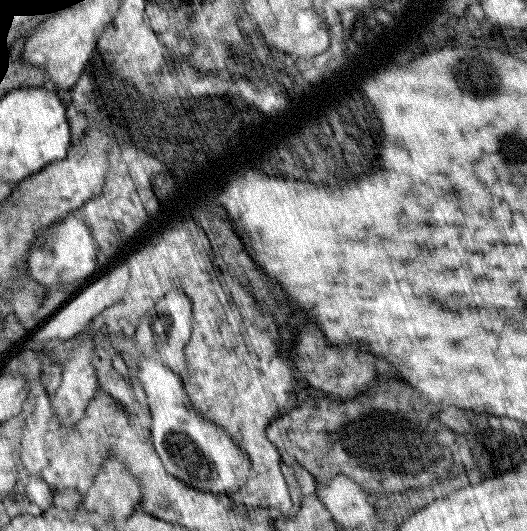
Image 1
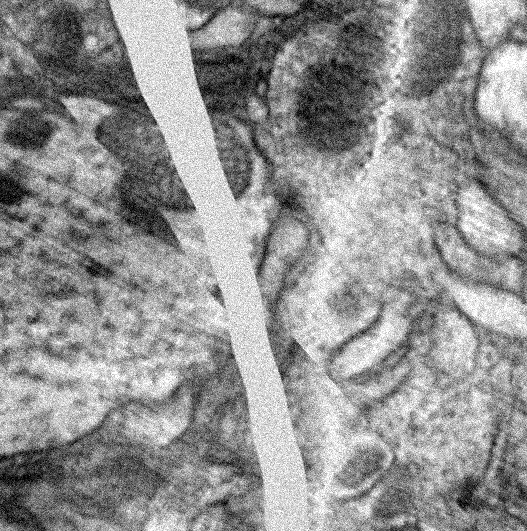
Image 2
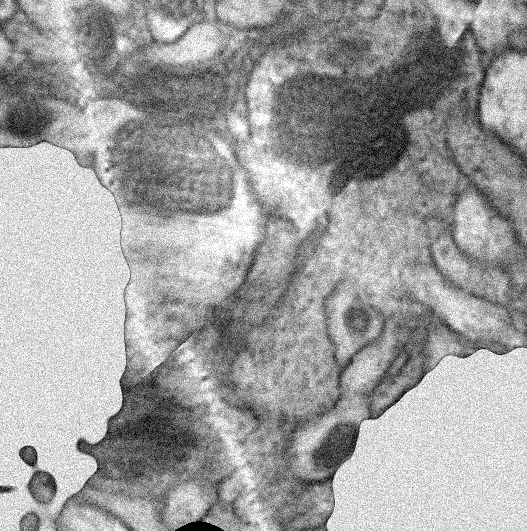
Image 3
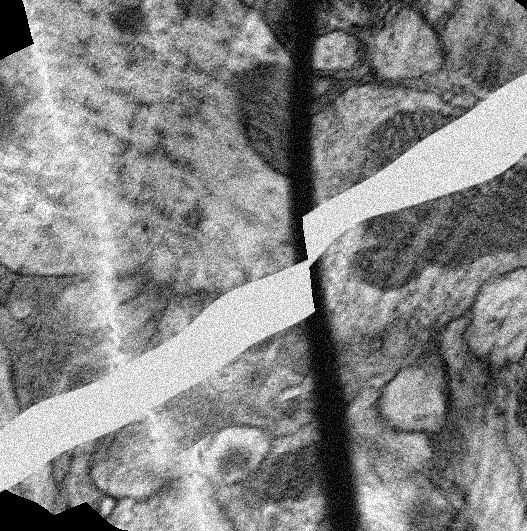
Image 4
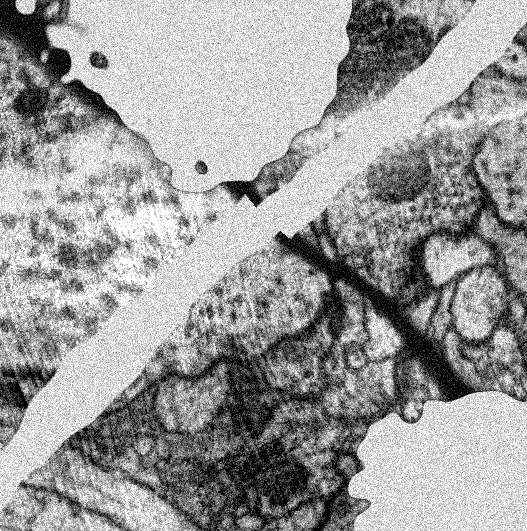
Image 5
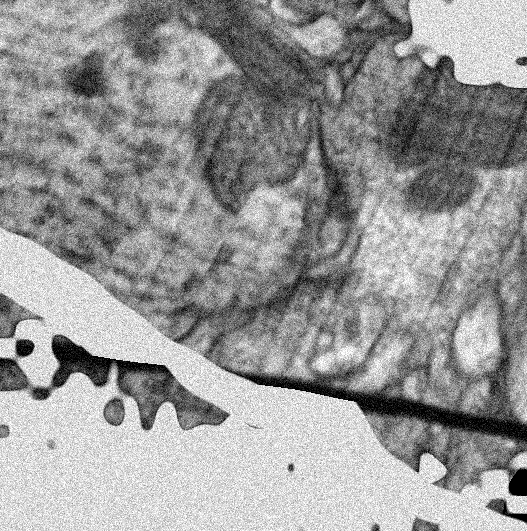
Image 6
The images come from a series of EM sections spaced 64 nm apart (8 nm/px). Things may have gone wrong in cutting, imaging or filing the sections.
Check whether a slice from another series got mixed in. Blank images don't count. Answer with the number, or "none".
none

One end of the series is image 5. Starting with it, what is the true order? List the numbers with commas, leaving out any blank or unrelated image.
5, 4, 6, 2, 3, 1

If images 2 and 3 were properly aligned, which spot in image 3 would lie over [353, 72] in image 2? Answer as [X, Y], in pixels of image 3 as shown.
[333, 83]

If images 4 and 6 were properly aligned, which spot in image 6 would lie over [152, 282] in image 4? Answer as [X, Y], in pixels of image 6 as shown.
[201, 315]

